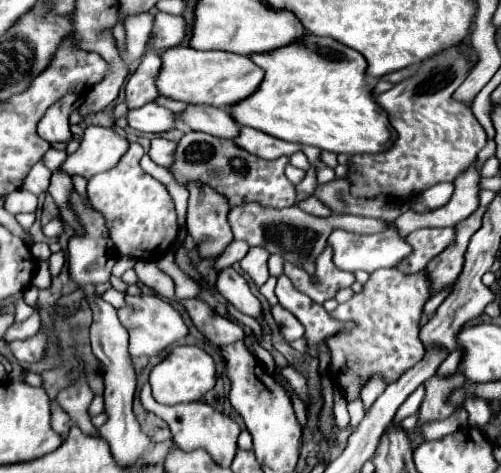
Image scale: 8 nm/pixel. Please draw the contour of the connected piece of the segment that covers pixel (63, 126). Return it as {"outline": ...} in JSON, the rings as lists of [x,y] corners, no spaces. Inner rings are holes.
{"outline":[[[70,94],[64,96],[60,100],[60,104],[54,104],[44,118],[38,122],[38,136],[42,140],[48,140],[50,144],[58,144],[58,142],[70,142],[72,140],[72,132],[70,132],[70,124],[68,124],[68,116],[70,112],[80,104],[80,98]]]}

